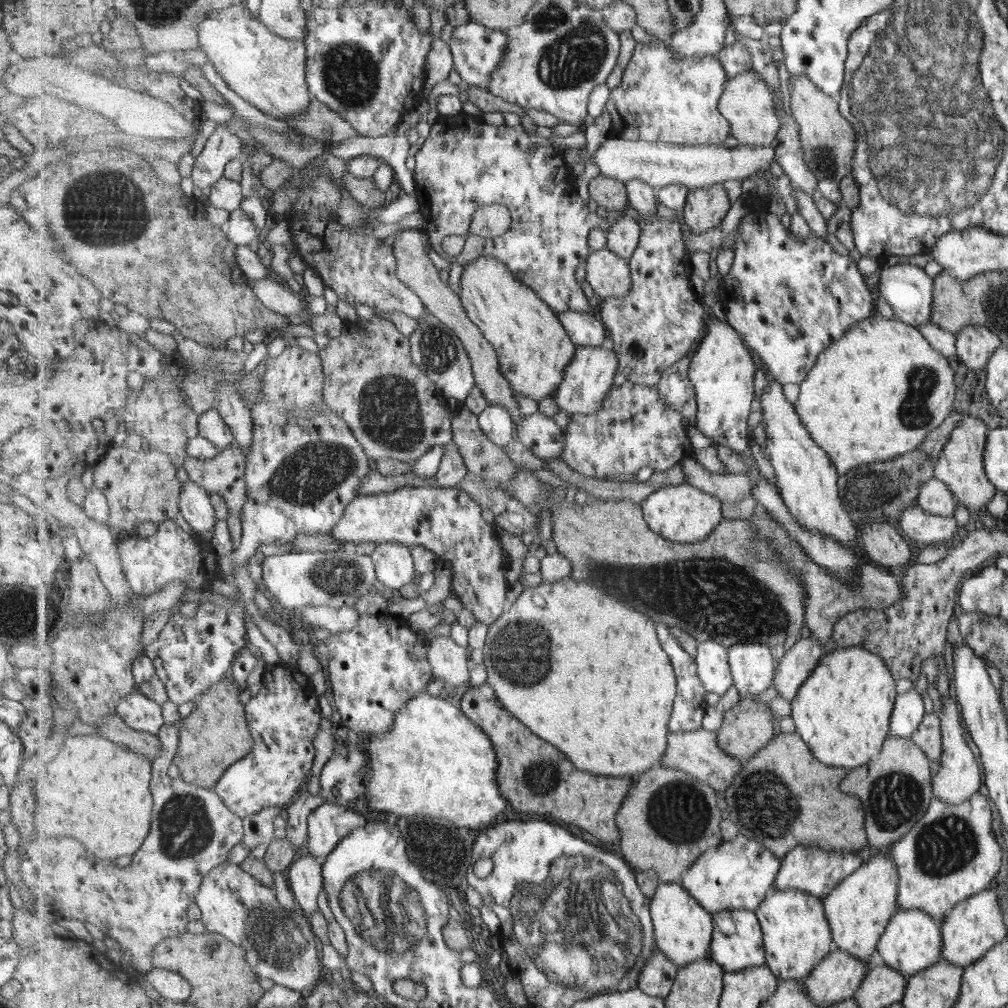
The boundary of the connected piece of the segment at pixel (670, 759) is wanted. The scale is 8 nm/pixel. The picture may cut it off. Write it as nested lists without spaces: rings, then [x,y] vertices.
[[[703,728],[696,731],[668,732],[668,750],[664,758],[660,760],[659,766],[676,768],[687,774],[697,776],[699,780],[705,781],[717,790],[725,791],[732,784],[736,776],[740,774],[745,762],[737,760],[735,756],[729,756],[720,747],[717,732],[708,731]]]

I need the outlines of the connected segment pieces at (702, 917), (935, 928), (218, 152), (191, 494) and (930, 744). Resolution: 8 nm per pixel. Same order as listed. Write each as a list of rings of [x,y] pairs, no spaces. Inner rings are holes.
[[[661,883],[651,904],[656,947],[679,968],[710,957],[713,933],[716,925],[713,913],[705,910],[699,901],[679,883]]]
[[[898,909],[888,920],[885,930],[881,933],[878,947],[878,963],[894,968],[903,973],[905,978],[915,975],[931,967],[940,959],[943,937],[940,933],[940,922],[919,909]]]
[[[218,124],[216,131],[206,141],[203,150],[195,158],[195,170],[192,174],[194,184],[202,189],[211,187],[227,175],[230,160],[242,157],[244,146],[241,138],[227,125]]]
[[[187,480],[181,486],[179,513],[197,534],[213,532],[217,524],[216,508],[213,506],[210,495],[208,490],[191,480]]]
[[[933,712],[925,713],[916,731],[909,738],[922,748],[924,755],[928,756],[930,762],[937,767],[942,751],[940,717]]]

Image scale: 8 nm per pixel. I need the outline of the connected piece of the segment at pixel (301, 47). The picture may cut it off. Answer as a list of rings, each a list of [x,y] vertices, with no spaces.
[[[247,2],[221,9],[201,23],[200,41],[231,90],[271,117],[285,120],[302,113],[313,100],[308,89],[308,51],[302,40],[289,40],[271,30],[247,8]]]

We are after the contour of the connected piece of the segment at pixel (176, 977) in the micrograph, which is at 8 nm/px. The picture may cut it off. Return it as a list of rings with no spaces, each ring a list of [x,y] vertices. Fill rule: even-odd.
[[[153,968],[144,976],[163,998],[191,1001],[192,984],[177,971]]]

